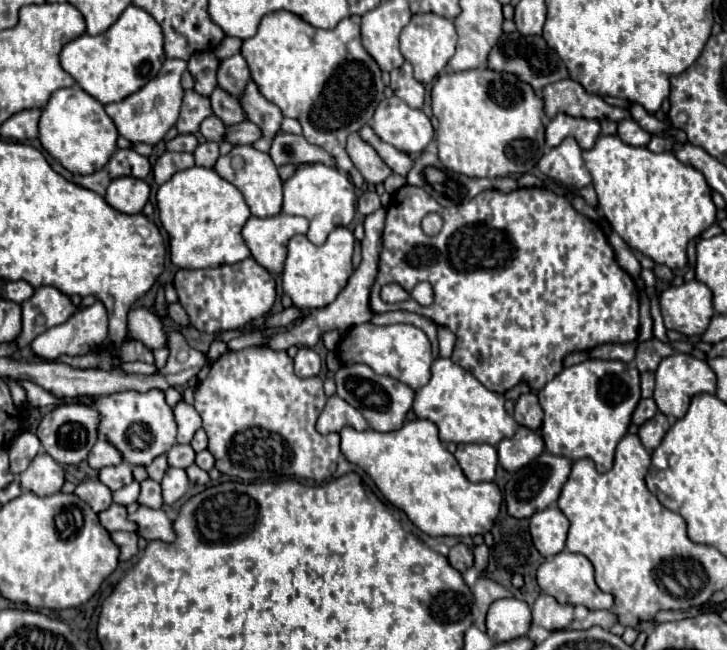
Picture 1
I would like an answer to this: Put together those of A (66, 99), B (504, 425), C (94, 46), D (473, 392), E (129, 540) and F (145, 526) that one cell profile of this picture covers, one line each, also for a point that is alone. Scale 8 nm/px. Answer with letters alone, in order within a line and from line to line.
A
B D
C
E
F

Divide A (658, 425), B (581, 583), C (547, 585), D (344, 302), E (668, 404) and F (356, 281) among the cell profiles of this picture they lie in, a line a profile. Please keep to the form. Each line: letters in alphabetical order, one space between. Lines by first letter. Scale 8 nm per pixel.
A
B C
D F
E

